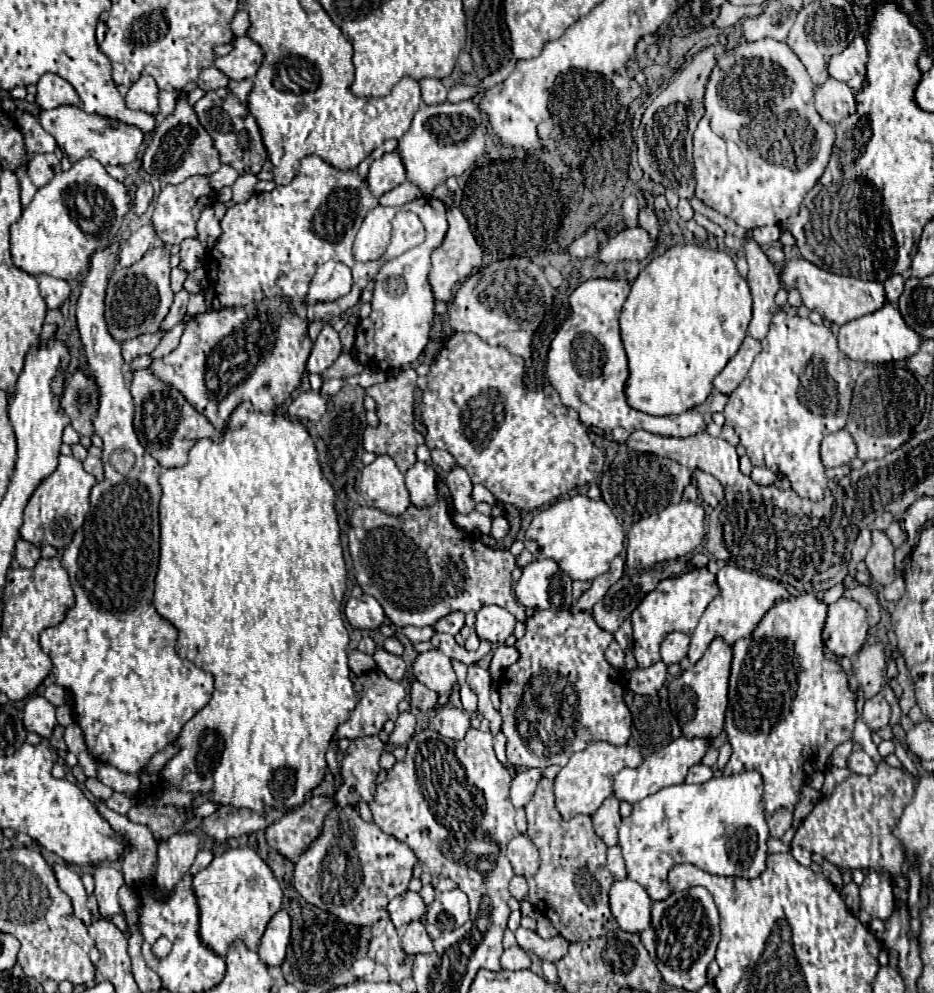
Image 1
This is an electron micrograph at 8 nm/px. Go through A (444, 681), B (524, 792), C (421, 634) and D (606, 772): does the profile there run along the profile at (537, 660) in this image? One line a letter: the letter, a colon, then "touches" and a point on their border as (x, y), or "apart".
A: apart
B: touches (535, 767)
C: apart
D: touches (591, 743)

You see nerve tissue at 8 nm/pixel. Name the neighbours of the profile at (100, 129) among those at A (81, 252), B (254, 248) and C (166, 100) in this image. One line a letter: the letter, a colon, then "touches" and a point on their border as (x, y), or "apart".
A: touches (90, 157)
B: apart
C: apart

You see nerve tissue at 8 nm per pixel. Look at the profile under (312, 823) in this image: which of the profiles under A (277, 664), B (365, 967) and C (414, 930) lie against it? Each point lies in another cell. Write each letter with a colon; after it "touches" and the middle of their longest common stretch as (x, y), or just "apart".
A: touches (302, 802)
B: apart
C: apart

